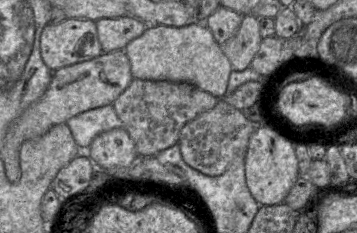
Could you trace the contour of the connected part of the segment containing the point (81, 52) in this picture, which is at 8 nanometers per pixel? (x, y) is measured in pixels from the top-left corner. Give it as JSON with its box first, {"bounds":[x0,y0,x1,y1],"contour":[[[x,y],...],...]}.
{"bounds":[40,18,101,71],"contour":[[[66,18],[55,25],[47,24],[40,35],[40,54],[51,71],[91,60],[101,53],[95,21],[90,19]]]}

